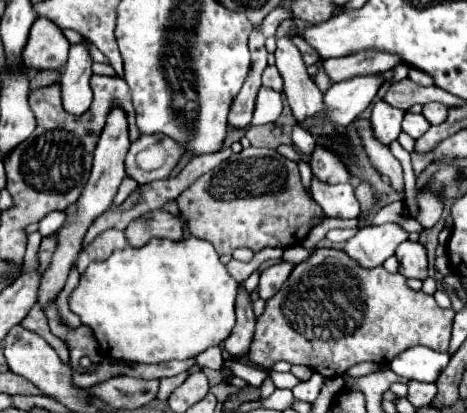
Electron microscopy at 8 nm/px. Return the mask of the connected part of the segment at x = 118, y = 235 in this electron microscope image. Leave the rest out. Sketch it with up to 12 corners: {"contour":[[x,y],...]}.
{"contour":[[103,231],[77,259],[83,273],[123,249],[123,231]]}

